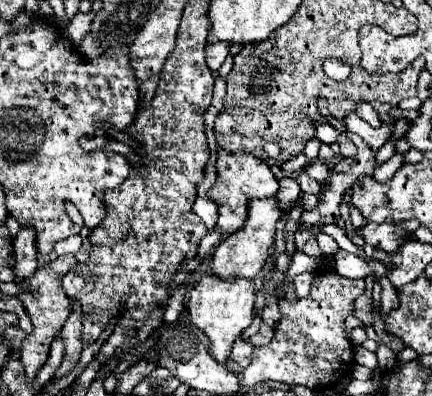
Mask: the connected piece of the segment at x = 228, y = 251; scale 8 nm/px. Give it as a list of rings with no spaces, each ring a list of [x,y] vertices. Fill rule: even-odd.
[[[276,196],[272,198],[260,198],[260,200],[252,200],[248,204],[248,222],[244,222],[244,226],[240,230],[236,230],[234,234],[230,234],[228,238],[224,238],[220,242],[220,246],[214,250],[216,256],[210,262],[212,272],[220,274],[222,278],[234,278],[234,276],[242,276],[242,278],[256,278],[264,266],[268,264],[270,258],[270,248],[274,244],[276,238],[276,224],[278,220],[284,216],[286,212],[278,208]]]

